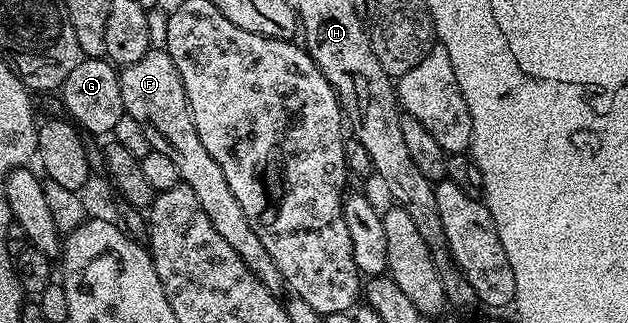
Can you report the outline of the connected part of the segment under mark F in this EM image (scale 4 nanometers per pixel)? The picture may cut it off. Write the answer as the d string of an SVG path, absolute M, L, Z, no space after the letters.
M151 48L143 60L135 60L135 64L124 67L120 76L125 112L139 120L139 128L143 128L143 136L147 136L150 147L166 154L174 162L175 168L179 168L182 183L195 192L215 232L219 232L219 236L223 236L223 240L227 240L227 244L239 252L243 264L255 272L268 290L280 291L285 286L285 278L279 272L279 264L271 260L271 252L267 252L263 240L259 240L255 228L251 228L247 221L239 200L235 200L235 192L231 192L231 184L227 184L223 168L211 160L211 152L203 148L203 140L199 140L199 132L195 132L193 113L189 110L187 92L183 88L179 68L175 68L175 60L171 60L165 49Z

